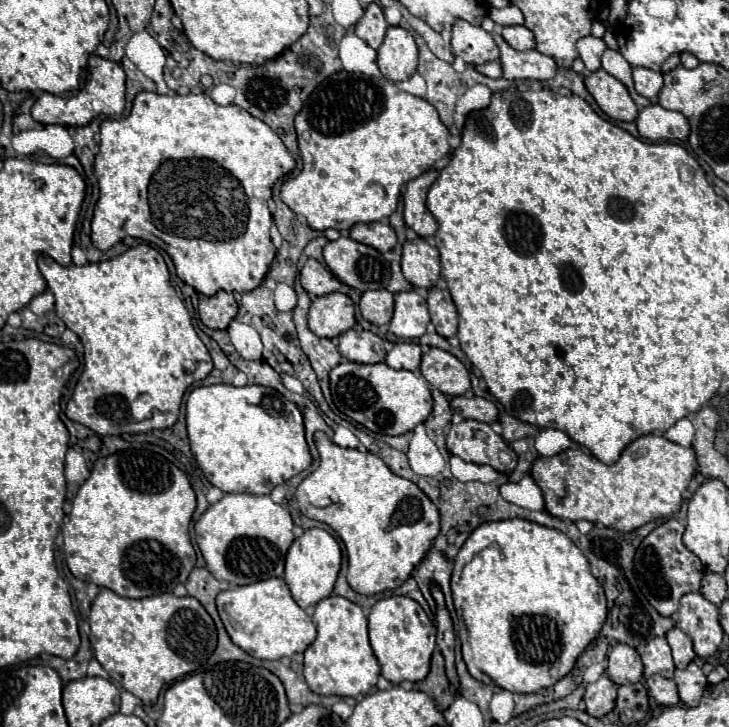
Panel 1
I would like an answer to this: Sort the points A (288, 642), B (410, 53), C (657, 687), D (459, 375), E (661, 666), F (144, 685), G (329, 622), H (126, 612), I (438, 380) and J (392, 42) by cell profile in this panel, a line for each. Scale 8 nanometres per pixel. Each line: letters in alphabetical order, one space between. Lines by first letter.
A
B J
C
D I
E
F H
G

